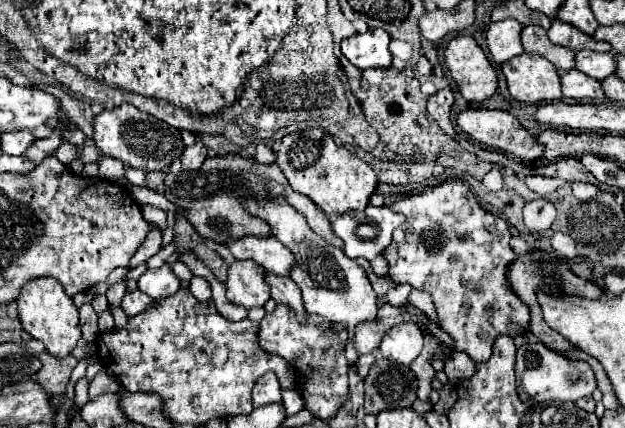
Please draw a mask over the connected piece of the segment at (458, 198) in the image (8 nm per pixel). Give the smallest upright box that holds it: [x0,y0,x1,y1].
[383,180,531,362]

